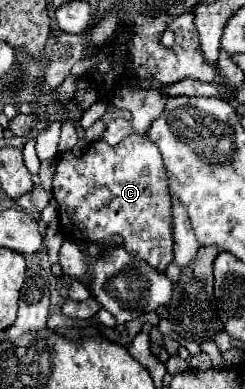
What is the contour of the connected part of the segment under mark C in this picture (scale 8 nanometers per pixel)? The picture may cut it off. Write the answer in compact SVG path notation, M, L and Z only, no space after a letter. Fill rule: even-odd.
M127 136L117 146L95 140L85 148L81 158L75 158L71 152L59 154L53 176L53 196L59 204L59 224L65 238L75 242L95 242L101 248L101 256L107 256L115 246L123 246L131 256L139 256L139 260L145 260L157 272L165 274L173 260L171 198L161 154L147 136ZM115 236L121 236L123 244L113 242Z

